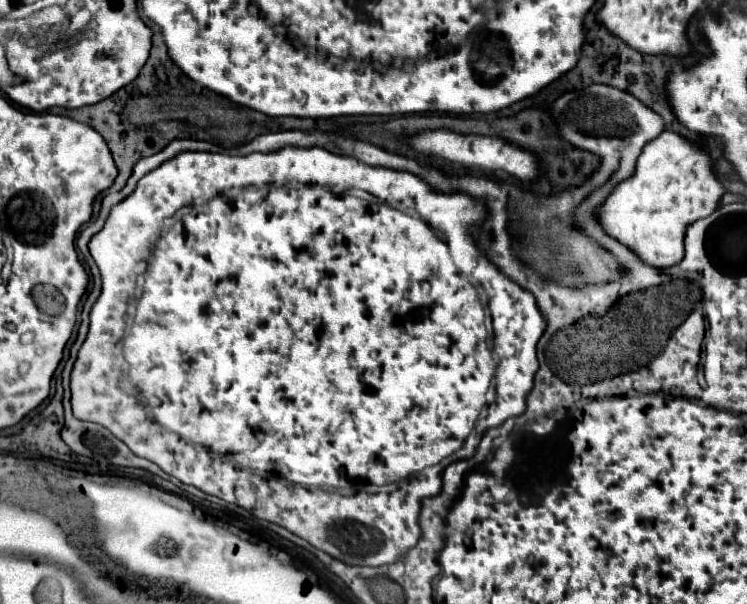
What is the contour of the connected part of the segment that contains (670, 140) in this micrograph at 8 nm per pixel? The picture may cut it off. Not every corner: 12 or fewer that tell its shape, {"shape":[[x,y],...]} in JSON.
{"shape":[[663,131],[595,209],[643,263],[685,257],[723,185],[709,151]]}

